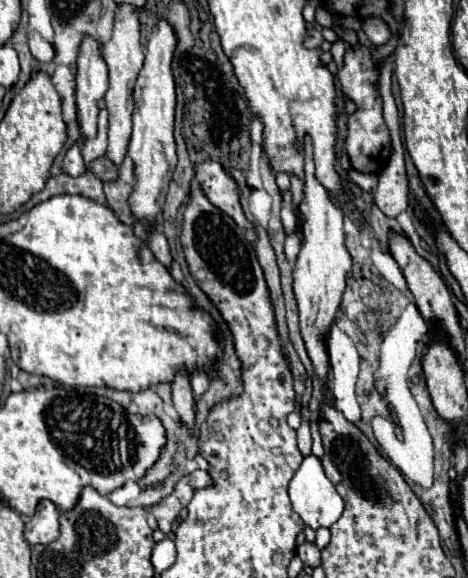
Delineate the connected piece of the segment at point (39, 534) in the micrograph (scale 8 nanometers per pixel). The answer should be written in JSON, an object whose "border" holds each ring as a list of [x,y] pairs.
{"border":[[[41,501],[37,513],[25,525],[29,545],[47,545],[59,537],[59,509],[51,501]]]}

